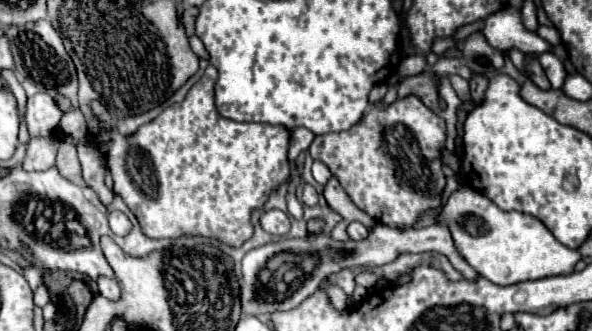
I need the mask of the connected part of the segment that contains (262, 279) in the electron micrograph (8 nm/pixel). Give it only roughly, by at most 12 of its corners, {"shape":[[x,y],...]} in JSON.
{"shape":[[376,223],[362,241],[280,239],[242,259],[242,313],[296,309],[350,267],[438,251],[478,273],[444,225]]}

